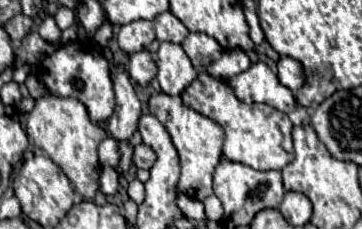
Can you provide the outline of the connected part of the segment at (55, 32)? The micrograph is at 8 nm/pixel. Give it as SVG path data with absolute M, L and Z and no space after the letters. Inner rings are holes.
M53 17L43 19L43 23L39 25L39 35L41 35L45 41L49 41L49 43L61 41L61 31L59 31L59 27L57 27L57 23L55 23Z

